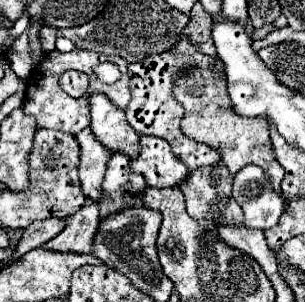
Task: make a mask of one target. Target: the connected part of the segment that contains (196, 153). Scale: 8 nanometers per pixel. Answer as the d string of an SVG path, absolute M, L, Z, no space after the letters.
M183 36L181 42L177 44L177 48L165 52L165 54L157 54L151 56L143 62L135 62L129 66L129 86L131 86L131 102L127 106L127 120L131 124L131 128L137 134L149 134L149 136L159 136L163 140L167 140L173 148L173 154L177 158L181 158L181 162L193 170L197 166L213 166L221 160L219 152L197 144L191 138L185 138L185 134L179 130L179 122L183 118L183 106L179 106L179 102L175 102L173 98L173 82L177 74L183 74L189 66L199 66L199 68L211 68L215 72L223 70L223 62L219 58L209 58L205 54L201 54L195 46L189 44L189 40Z

